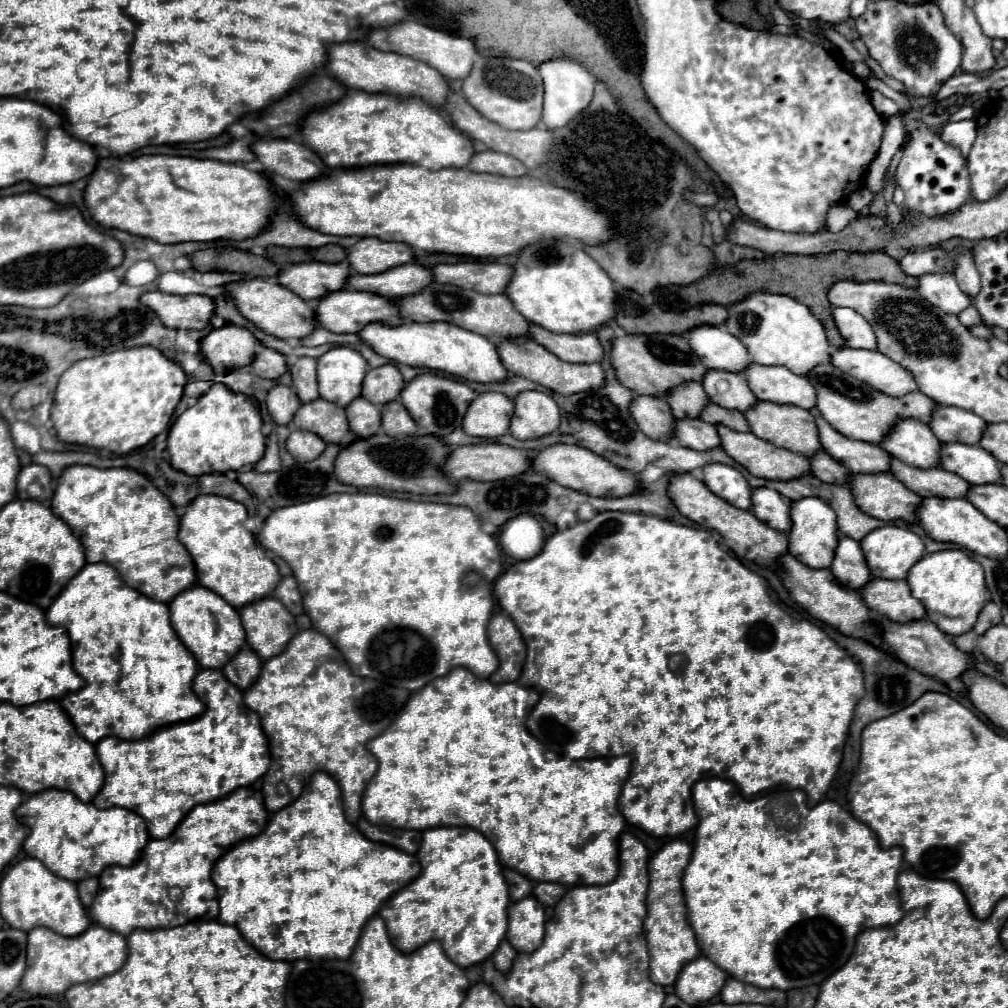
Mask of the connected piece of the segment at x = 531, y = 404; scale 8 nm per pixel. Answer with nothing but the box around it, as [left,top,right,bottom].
[510,390,560,440]

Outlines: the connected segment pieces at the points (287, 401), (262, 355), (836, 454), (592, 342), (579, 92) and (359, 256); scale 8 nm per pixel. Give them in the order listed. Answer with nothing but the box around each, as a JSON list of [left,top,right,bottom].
[[266,384,300,424],[250,344,286,380],[810,408,890,474],[528,324,604,362],[536,56,596,128],[348,238,412,274]]

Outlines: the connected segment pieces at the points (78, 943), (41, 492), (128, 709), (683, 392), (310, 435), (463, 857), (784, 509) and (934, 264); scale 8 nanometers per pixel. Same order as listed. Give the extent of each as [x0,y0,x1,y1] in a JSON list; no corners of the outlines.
[[20,924,128,996],[18,464,54,500],[46,564,204,744],[666,382,710,418],[286,430,326,462],[380,826,508,968],[752,486,790,532],[900,250,954,276]]

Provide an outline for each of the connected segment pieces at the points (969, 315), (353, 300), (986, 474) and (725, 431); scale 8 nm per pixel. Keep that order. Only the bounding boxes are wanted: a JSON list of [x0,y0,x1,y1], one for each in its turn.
[[960,304,982,328],[314,288,402,334],[940,442,1000,484],[716,424,810,480]]

